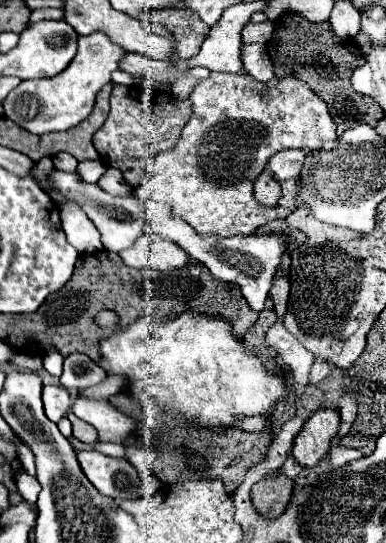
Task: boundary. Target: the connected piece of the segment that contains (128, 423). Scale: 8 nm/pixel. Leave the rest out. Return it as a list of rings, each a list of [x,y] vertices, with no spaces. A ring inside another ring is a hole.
[[[75,398],[71,412],[87,424],[95,426],[99,432],[99,440],[103,442],[121,442],[137,426],[133,418],[121,414],[107,400],[95,402],[87,398]]]

